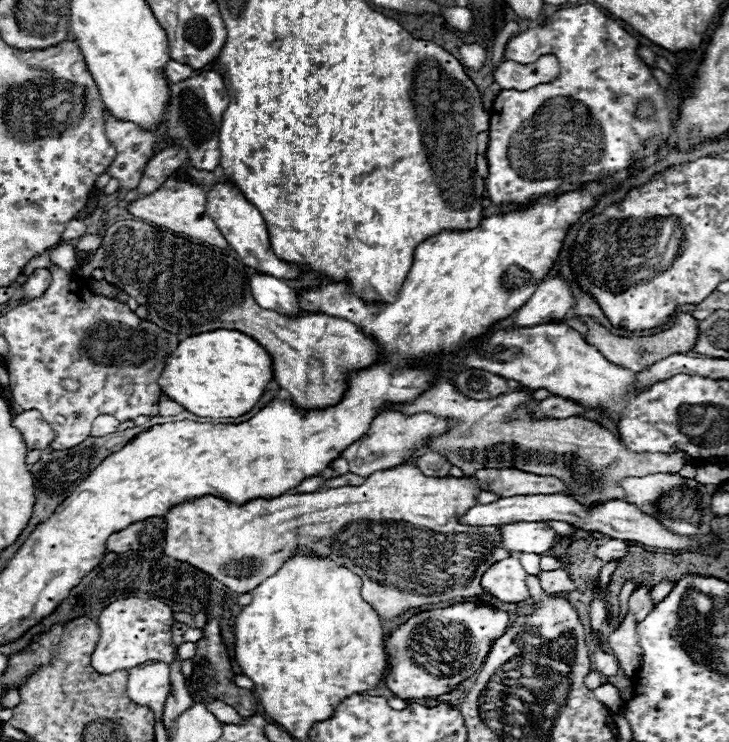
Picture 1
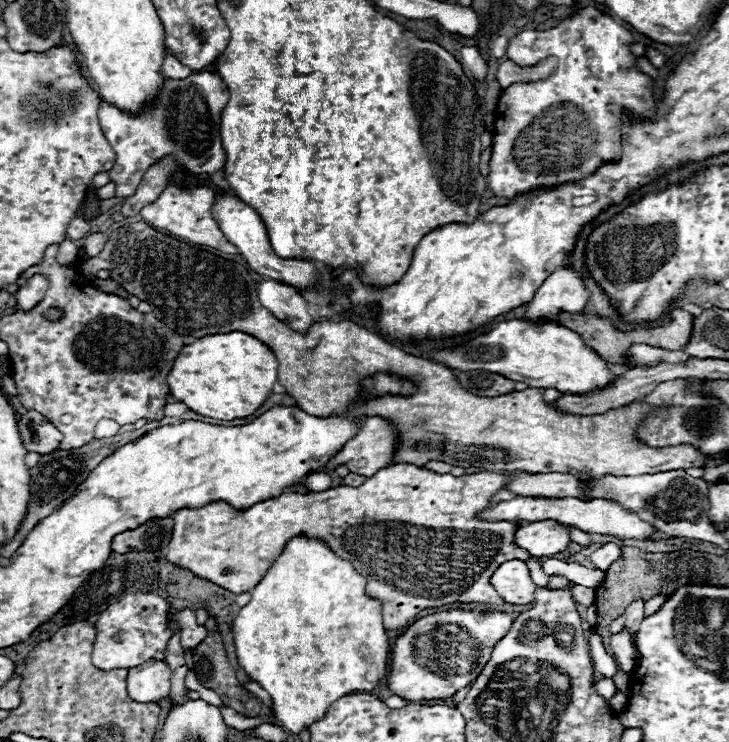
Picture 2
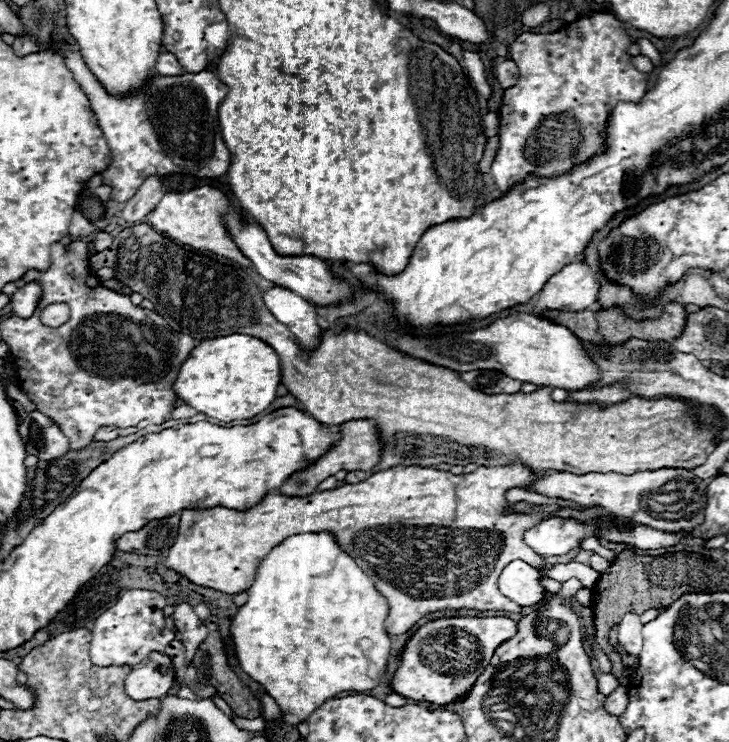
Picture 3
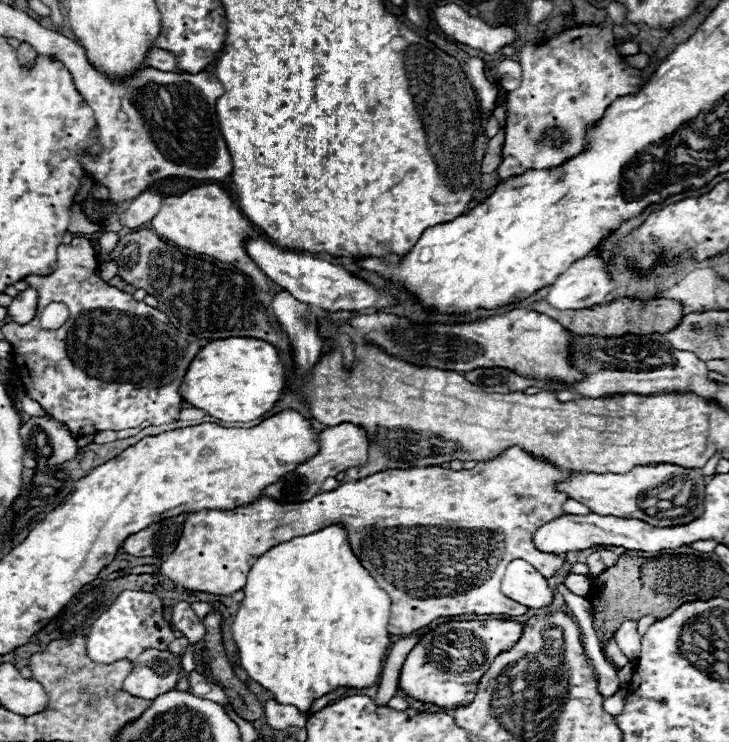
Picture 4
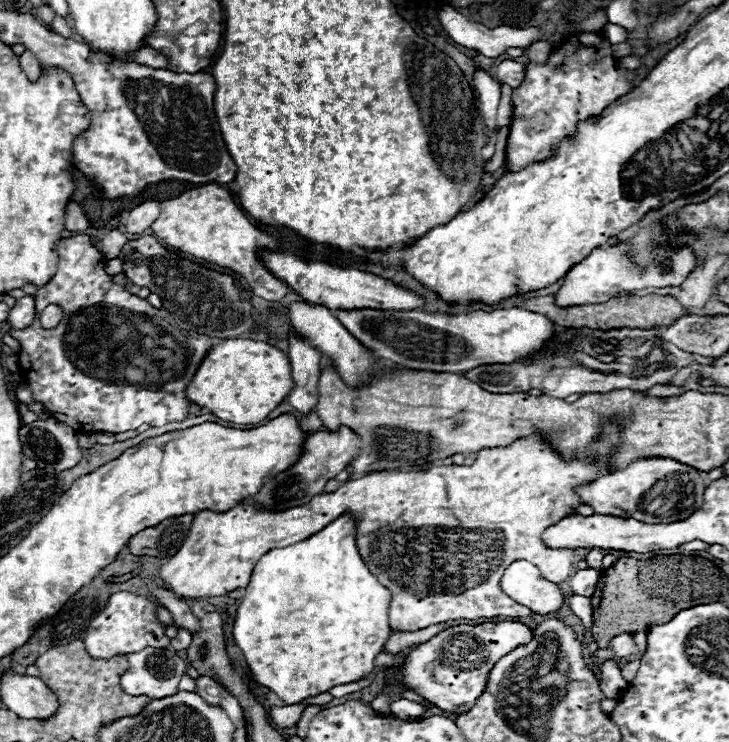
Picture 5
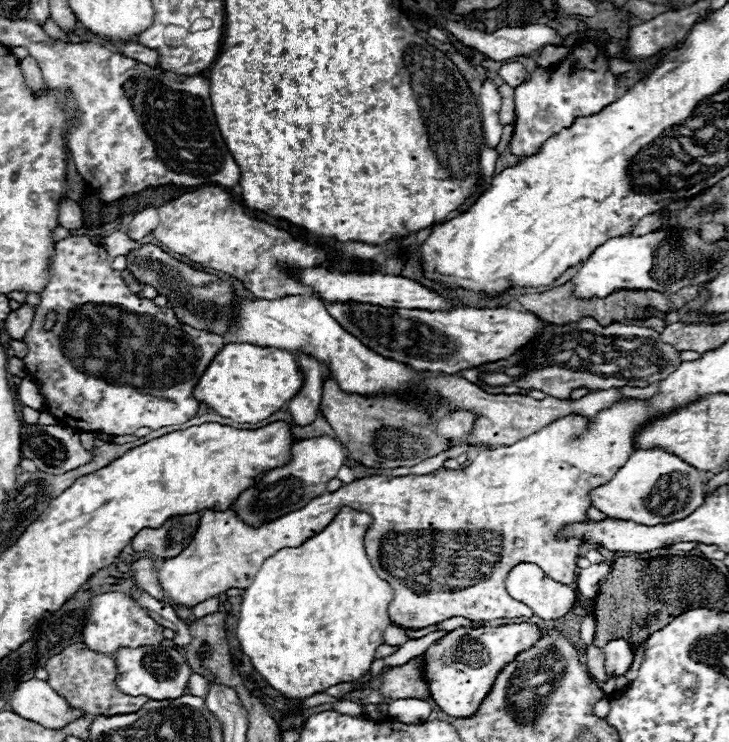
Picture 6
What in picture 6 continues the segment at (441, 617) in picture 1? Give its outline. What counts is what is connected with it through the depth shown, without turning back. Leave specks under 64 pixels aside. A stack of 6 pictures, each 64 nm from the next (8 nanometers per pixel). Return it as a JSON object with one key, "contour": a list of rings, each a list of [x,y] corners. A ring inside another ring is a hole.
{"contour":[[[506,624],[506,626],[484,626],[484,628],[456,628],[452,630],[448,636],[444,636],[442,640],[438,640],[438,644],[430,646],[426,656],[428,656],[428,682],[430,682],[430,694],[432,700],[440,706],[440,710],[444,710],[448,716],[454,718],[466,718],[478,712],[482,700],[490,694],[490,688],[494,686],[494,680],[498,676],[498,672],[502,672],[502,668],[514,660],[514,656],[518,656],[518,652],[524,652],[526,648],[532,648],[538,638],[540,638],[540,628],[536,624]]]}

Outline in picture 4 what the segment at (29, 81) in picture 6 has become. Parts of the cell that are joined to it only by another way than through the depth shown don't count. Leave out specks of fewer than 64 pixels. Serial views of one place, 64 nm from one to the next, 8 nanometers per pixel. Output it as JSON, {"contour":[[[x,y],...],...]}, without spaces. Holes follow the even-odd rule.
{"contour":[[[22,44],[18,50],[18,60],[20,60],[20,64],[22,66],[26,66],[26,68],[32,68],[32,64],[34,64],[34,60],[36,60],[36,52],[34,52],[34,48],[30,46],[30,44]]]}

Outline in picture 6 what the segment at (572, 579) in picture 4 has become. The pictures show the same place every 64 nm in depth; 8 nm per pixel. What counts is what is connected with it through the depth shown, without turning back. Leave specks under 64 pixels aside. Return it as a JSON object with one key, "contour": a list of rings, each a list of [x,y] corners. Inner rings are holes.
{"contour":[[[604,560],[600,564],[592,564],[592,566],[584,568],[578,574],[578,580],[576,580],[576,588],[578,588],[580,596],[584,596],[584,598],[596,596],[600,584],[604,584],[608,580],[608,576],[612,572],[612,566],[614,566],[612,560]]]}

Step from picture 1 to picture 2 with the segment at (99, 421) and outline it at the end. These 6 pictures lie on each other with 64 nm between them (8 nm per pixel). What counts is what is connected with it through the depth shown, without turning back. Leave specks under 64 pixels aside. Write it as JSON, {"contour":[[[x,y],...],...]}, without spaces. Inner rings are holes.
{"contour":[[[100,420],[96,424],[96,430],[94,430],[94,436],[96,438],[110,438],[110,436],[116,436],[120,430],[120,426],[114,422],[114,420]]]}

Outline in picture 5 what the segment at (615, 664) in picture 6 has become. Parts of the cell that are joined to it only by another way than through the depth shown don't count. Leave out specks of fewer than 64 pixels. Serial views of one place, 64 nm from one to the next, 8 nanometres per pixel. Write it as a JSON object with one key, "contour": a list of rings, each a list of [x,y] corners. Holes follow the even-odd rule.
{"contour":[[[620,634],[620,636],[612,638],[612,640],[610,640],[610,648],[614,650],[614,658],[610,658],[610,660],[612,660],[618,668],[622,668],[624,664],[632,662],[632,660],[636,658],[636,652],[638,652],[634,638],[628,636],[628,634]]]}

